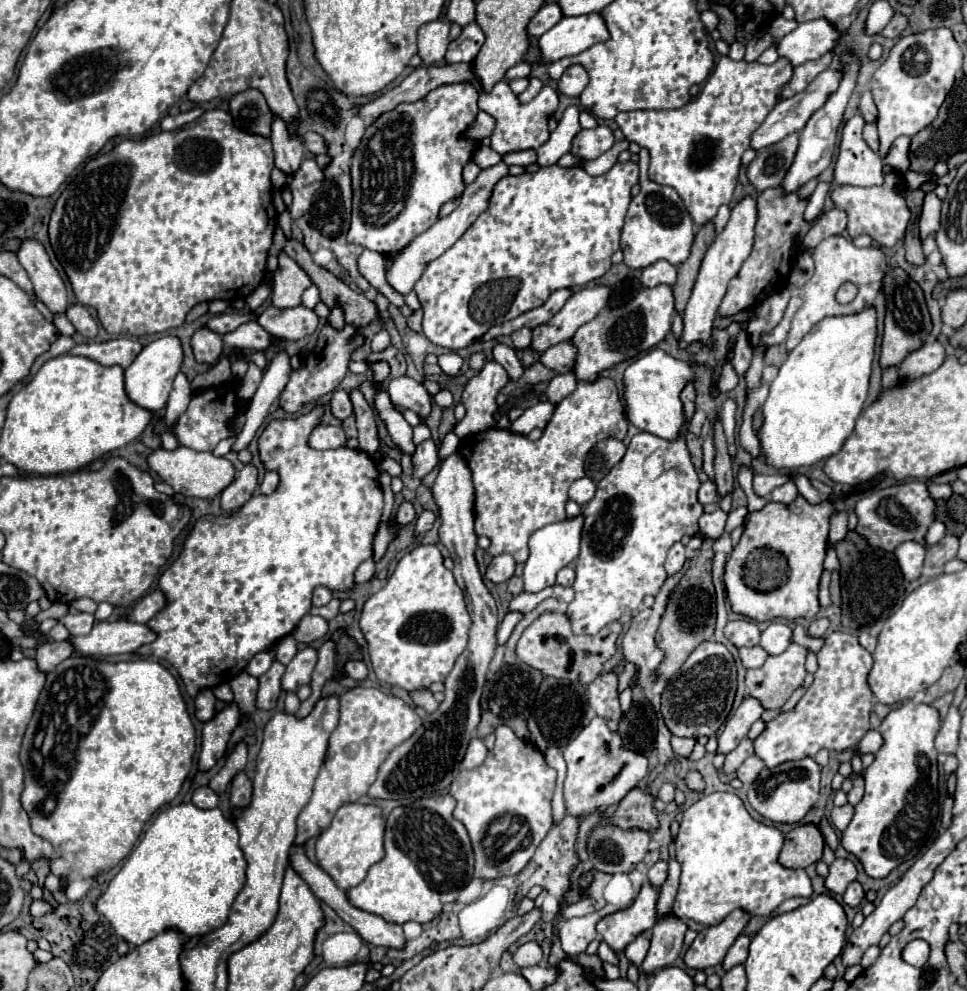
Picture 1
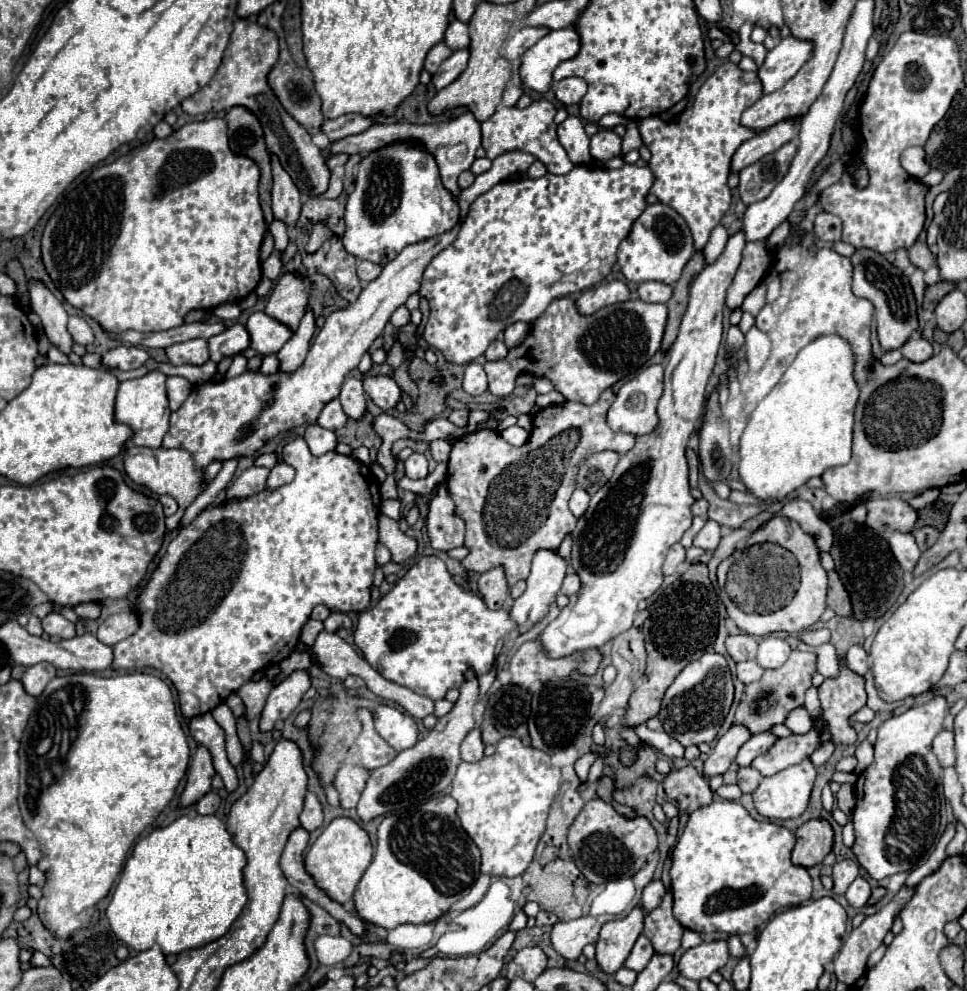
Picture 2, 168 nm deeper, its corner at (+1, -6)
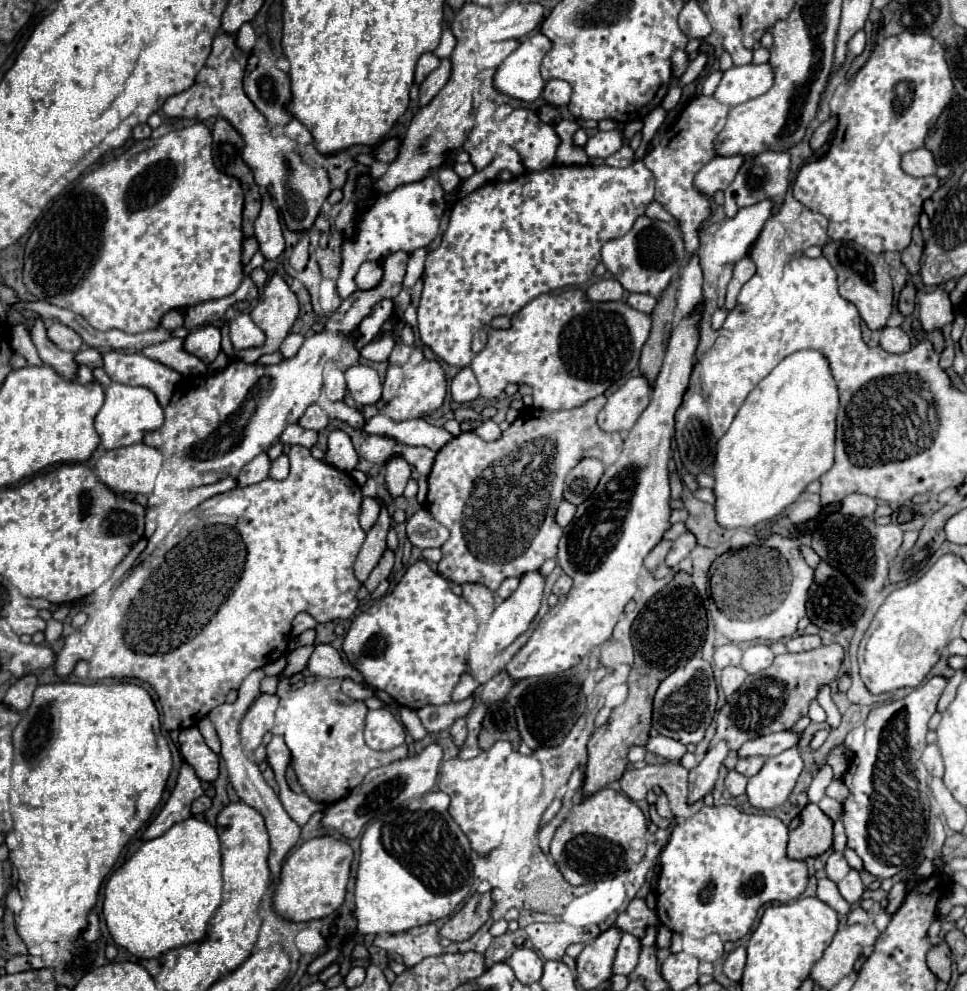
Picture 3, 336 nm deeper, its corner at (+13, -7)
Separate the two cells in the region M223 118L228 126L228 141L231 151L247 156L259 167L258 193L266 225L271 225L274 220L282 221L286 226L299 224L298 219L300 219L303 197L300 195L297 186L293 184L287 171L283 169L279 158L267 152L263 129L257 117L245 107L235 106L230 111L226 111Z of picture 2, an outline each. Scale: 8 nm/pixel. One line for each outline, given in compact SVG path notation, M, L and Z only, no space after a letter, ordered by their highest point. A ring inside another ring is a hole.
M235 106L223 115L228 126L229 148L252 159L260 170L258 193L266 225L274 221L272 212L271 154L267 152L263 129L257 117L245 107Z
M271 155L271 167L271 197L274 220L282 221L286 226L299 224L298 219L300 219L303 197L297 186L293 184L287 171L283 169L276 155Z

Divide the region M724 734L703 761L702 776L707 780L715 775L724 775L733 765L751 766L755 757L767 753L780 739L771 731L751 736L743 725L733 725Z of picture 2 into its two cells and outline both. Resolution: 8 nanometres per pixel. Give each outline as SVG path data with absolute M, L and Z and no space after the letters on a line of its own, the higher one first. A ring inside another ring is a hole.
M733 725L724 734L703 761L702 776L707 780L715 775L724 775L733 767L737 752L752 737L747 727L743 725Z
M771 731L752 735L739 749L739 752L737 752L736 759L734 759L735 765L737 767L751 766L753 759L759 755L763 755L763 753L767 753L778 739L780 738L771 733Z

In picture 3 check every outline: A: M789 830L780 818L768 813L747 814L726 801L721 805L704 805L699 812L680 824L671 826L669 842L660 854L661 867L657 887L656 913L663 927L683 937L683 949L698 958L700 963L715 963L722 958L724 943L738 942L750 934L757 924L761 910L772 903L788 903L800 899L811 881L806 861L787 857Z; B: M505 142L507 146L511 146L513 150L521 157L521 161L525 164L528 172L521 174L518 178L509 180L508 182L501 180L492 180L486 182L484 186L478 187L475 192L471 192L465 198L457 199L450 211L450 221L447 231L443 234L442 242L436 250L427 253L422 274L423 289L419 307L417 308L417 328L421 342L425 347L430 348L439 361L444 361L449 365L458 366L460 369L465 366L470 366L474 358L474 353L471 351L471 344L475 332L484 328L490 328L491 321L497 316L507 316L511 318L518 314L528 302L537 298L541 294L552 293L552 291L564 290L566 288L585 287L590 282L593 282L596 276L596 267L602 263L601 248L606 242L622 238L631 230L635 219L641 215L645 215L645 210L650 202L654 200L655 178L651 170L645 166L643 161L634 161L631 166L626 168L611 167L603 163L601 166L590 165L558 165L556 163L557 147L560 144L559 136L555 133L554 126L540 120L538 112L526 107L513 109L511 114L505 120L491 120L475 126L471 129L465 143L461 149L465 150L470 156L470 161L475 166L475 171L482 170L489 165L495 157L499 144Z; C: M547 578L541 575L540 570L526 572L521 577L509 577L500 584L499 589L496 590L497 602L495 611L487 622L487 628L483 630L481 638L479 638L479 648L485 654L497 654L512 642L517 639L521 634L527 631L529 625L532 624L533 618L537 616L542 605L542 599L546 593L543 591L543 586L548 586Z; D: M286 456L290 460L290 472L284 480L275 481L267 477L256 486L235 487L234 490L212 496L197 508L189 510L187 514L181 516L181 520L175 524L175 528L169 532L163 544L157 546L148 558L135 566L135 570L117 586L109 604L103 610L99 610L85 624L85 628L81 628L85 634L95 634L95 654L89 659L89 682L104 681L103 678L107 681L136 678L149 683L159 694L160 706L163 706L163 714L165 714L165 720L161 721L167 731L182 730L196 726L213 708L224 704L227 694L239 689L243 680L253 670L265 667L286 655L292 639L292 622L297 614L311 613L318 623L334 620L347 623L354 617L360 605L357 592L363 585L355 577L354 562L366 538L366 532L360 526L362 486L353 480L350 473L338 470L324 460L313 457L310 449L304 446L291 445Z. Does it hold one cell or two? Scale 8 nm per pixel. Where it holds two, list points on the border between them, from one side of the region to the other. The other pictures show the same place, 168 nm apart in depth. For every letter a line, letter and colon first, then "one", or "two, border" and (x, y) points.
A: two, border (685, 937), (700, 938), (708, 933), (715, 933), (723, 943)
B: two, border (556, 164), (551, 164), (541, 171), (528, 171)
C: two, border (520, 577), (518, 586), (507, 597), (499, 600)
D: one

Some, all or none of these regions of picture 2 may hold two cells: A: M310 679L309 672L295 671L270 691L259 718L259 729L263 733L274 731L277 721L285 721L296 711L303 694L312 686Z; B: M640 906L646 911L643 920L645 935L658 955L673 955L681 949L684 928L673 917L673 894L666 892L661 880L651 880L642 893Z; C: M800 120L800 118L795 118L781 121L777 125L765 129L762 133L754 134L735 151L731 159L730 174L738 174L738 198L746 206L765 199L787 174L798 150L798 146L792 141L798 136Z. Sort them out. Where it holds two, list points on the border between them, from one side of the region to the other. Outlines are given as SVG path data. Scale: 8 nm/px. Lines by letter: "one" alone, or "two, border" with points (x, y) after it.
A: one
B: two, border (666, 892), (660, 902), (646, 913)
C: two, border (791, 142), (785, 142), (773, 152), (765, 154), (755, 162), (745, 166), (738, 174)

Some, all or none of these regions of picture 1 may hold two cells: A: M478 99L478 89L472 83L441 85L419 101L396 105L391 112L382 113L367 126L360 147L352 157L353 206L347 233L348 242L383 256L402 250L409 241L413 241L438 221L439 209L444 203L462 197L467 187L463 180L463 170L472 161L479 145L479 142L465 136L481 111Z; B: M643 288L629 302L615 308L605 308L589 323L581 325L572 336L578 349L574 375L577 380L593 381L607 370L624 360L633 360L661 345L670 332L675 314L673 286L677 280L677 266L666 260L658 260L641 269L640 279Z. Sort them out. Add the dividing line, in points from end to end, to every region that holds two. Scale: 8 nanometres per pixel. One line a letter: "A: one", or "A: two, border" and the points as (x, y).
A: one
B: two, border (672, 286), (661, 283), (643, 288)

